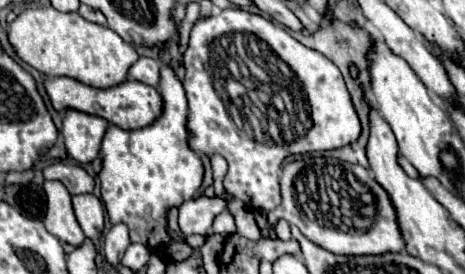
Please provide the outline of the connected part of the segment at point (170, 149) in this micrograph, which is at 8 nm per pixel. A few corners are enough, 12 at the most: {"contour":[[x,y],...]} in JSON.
{"contour":[[160,46],[162,114],[110,126],[100,192],[132,242],[168,244],[168,210],[202,184],[188,104]]}

